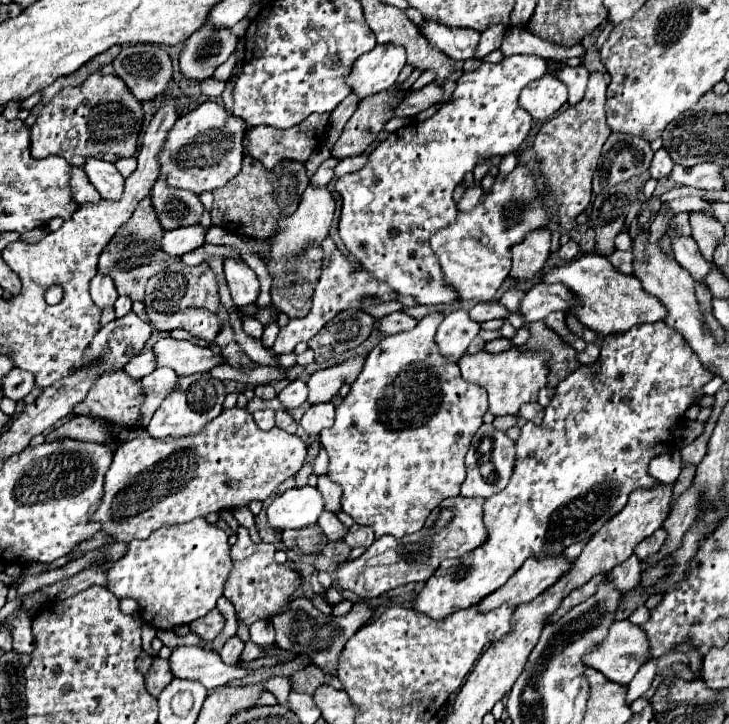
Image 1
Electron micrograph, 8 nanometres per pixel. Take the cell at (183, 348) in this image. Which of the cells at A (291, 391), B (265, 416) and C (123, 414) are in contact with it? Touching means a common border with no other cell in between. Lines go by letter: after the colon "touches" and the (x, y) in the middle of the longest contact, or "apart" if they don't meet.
A: apart
B: apart
C: apart

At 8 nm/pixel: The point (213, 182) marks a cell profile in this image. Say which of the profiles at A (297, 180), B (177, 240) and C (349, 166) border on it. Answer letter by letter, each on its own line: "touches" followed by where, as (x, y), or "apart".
A: touches (231, 178)
B: apart
C: apart

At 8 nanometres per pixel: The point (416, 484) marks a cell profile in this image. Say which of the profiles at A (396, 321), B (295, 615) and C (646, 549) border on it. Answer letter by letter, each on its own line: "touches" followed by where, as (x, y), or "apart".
A: touches (403, 331)
B: apart
C: apart

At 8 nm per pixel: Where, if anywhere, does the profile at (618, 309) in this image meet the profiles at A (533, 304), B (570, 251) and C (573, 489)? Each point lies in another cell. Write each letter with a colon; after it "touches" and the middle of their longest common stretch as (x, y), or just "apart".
A: touches (567, 288)
B: touches (573, 259)
C: touches (631, 327)

